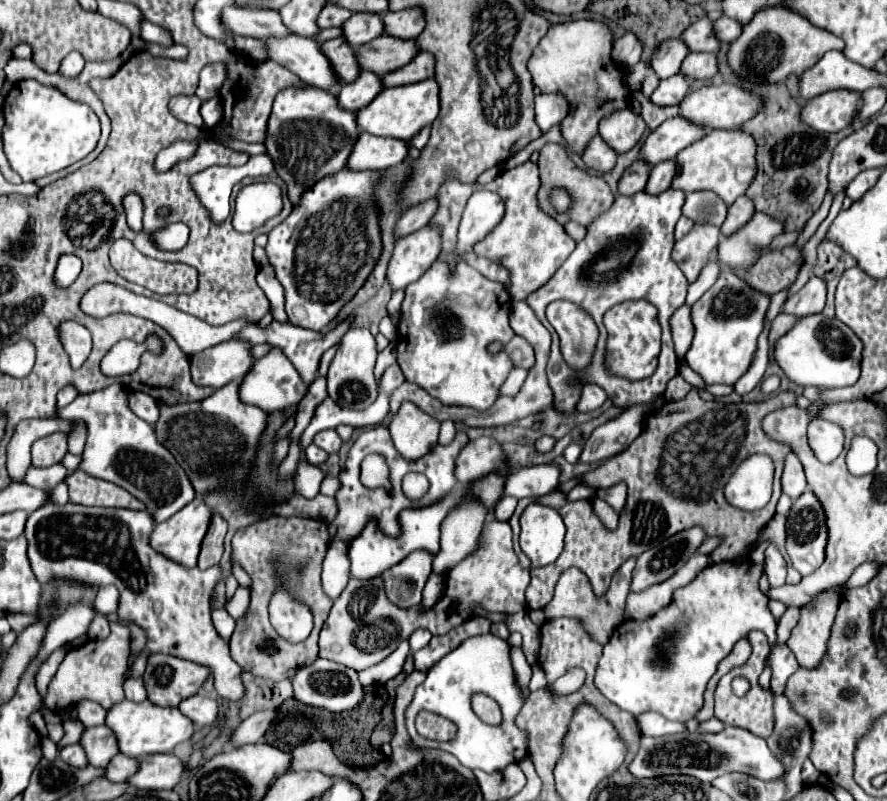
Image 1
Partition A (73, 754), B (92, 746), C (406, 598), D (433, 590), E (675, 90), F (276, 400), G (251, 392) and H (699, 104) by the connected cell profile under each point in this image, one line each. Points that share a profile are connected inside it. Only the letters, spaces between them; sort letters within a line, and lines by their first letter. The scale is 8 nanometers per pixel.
A
B
C
D
E
F G
H

